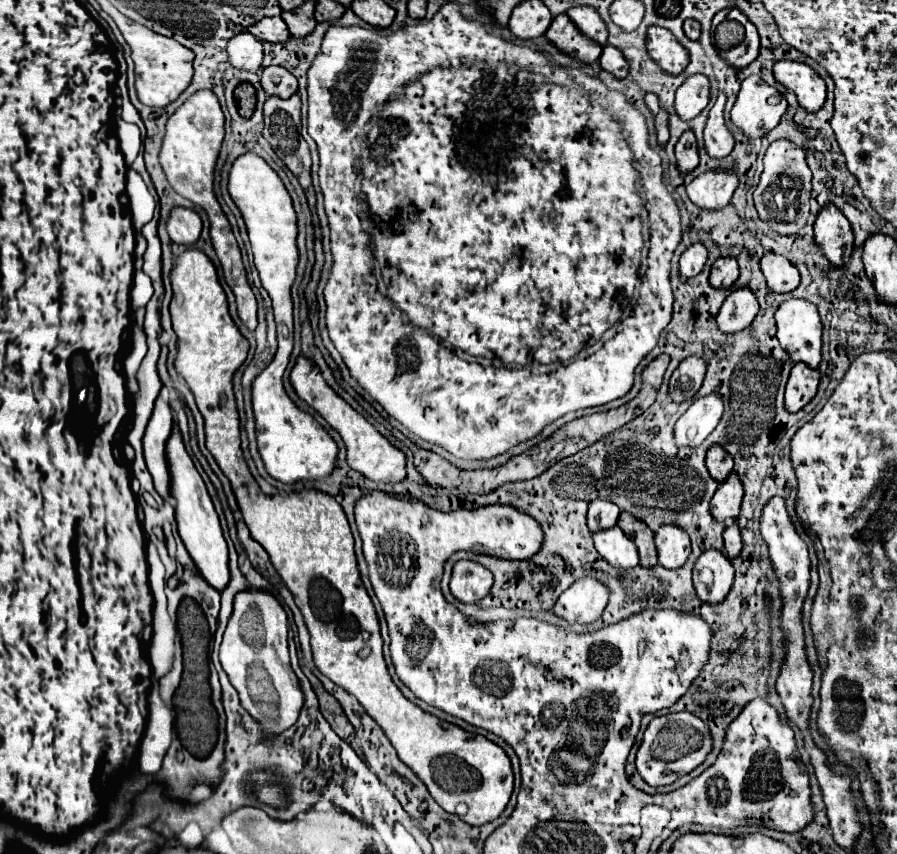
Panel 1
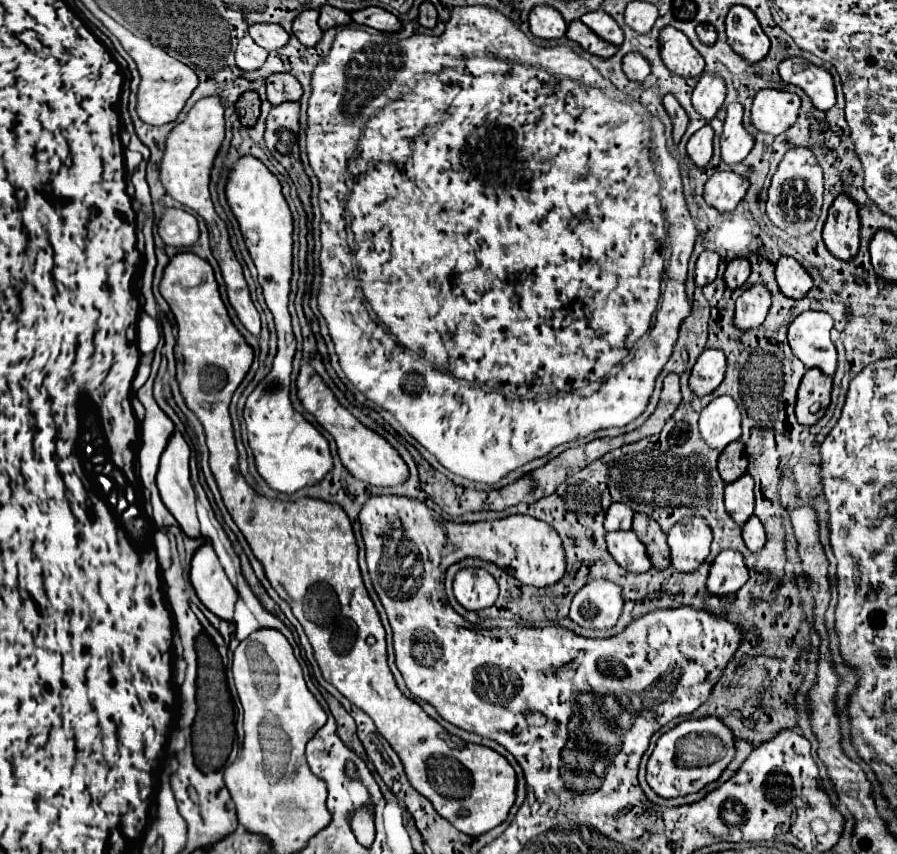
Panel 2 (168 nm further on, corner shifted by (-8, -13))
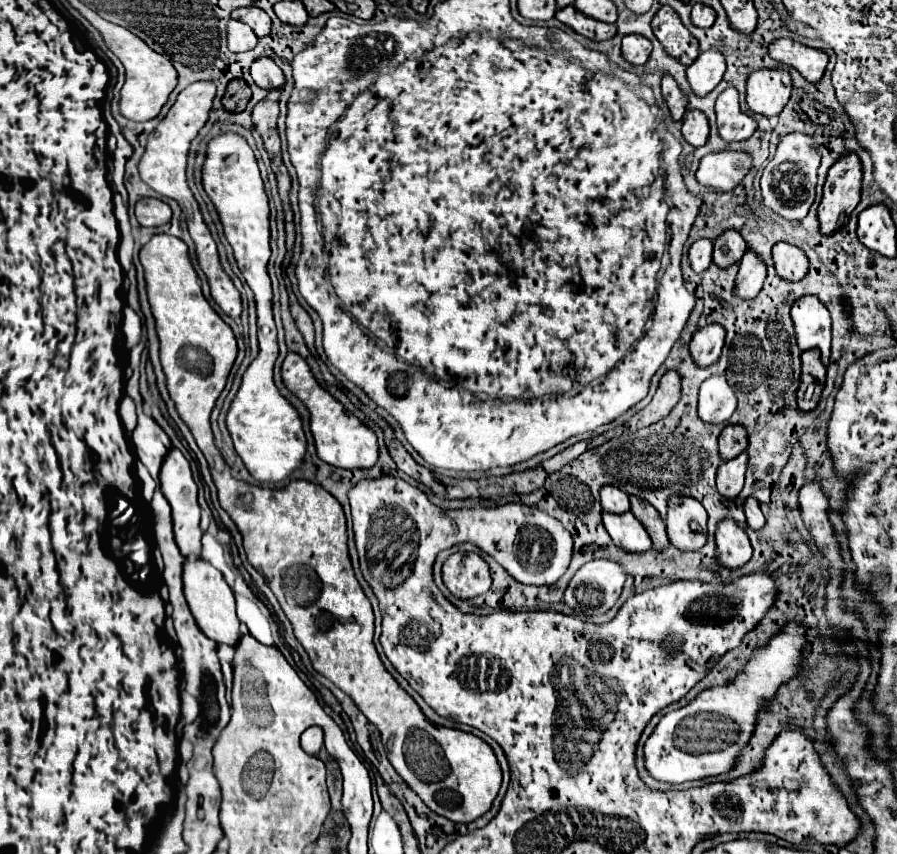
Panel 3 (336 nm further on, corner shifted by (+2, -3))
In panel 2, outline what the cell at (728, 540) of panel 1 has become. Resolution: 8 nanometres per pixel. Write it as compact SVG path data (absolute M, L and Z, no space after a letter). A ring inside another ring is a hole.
M756 515L750 517L748 523L744 523L744 527L742 527L742 539L744 539L744 545L746 545L752 553L760 551L762 545L766 543L764 527L762 527L762 523L758 521Z

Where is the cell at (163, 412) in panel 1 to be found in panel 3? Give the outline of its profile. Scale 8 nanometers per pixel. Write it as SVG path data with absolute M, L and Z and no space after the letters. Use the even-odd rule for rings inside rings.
M172 449L162 465L160 471L160 485L162 491L172 507L172 519L174 519L174 535L176 535L176 543L180 553L186 559L200 559L202 557L202 529L200 529L200 505L198 505L198 487L192 479L192 471L190 471L190 463L188 459L178 451Z

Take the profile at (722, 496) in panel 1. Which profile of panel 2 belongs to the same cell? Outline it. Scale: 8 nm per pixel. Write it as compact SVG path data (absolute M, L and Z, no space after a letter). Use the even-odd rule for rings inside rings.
M748 473L742 475L738 481L728 483L724 489L726 511L736 521L736 525L744 525L748 521L748 517L754 515L754 493L752 493L752 489L754 489L754 481Z

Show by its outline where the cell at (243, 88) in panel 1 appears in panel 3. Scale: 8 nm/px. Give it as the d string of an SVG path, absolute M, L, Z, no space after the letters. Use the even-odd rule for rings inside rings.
M234 79L228 83L226 87L226 93L222 97L222 105L226 111L232 111L232 113L240 113L246 109L250 101L250 87L246 85L244 79Z

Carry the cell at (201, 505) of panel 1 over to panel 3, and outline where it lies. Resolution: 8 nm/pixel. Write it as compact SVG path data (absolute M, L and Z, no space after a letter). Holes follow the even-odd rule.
M192 559L184 565L184 595L190 605L190 611L194 615L194 621L198 629L212 641L224 643L230 647L238 645L238 639L242 637L240 633L240 621L236 617L236 603L232 589L224 581L222 573L216 571L208 561L204 559Z

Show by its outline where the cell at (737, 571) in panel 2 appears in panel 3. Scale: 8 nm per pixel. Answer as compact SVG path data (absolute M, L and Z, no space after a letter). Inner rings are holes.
M722 519L716 529L716 547L718 547L718 561L724 567L742 567L752 557L752 545L748 541L748 535L734 519Z

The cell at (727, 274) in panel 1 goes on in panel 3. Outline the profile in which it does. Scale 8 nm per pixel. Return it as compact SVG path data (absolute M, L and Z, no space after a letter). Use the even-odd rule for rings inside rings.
M728 229L714 241L714 263L718 267L730 267L742 259L748 245L740 231Z

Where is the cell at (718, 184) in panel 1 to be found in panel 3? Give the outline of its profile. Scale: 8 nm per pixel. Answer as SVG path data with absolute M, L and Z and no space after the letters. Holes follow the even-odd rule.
M716 151L700 159L696 179L718 191L732 191L750 169L752 157L746 151Z

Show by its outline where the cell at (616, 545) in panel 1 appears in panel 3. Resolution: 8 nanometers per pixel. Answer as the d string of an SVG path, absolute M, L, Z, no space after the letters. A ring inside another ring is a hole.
M626 511L622 515L602 513L602 521L604 521L604 527L610 533L612 541L618 547L624 547L626 551L648 551L648 549L652 549L652 539L650 539L648 531L632 515L632 511Z

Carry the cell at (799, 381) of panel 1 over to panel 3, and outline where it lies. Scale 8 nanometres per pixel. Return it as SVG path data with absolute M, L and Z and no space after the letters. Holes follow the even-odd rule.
M810 349L802 353L802 377L800 377L800 389L796 393L798 407L802 411L812 411L822 395L826 381L826 367L820 361L820 351Z

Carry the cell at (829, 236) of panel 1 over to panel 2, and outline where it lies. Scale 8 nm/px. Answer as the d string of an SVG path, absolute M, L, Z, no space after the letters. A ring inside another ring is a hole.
M846 195L836 197L824 223L824 243L828 251L842 261L852 261L858 253L858 235L860 221L856 203Z

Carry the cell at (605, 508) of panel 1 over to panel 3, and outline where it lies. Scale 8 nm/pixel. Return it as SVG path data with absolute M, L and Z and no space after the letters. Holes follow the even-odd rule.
M614 485L602 487L600 503L602 503L604 511L608 511L608 513L622 513L622 511L628 511L628 507L630 507L628 495Z

